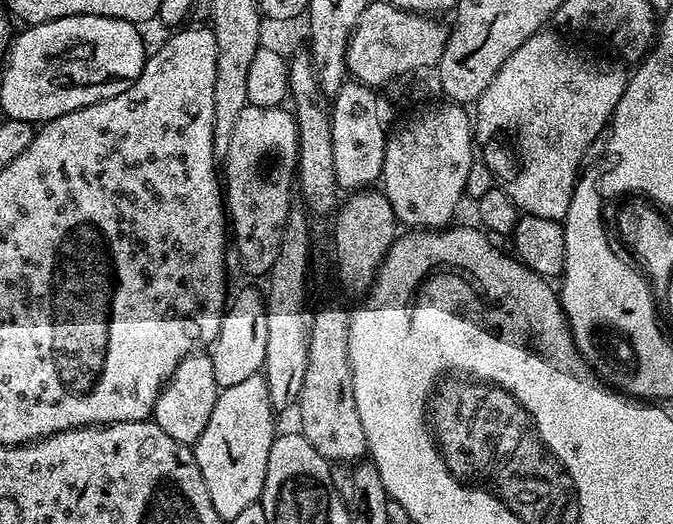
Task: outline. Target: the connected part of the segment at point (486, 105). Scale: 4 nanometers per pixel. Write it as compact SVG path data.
M548 31L533 34L502 62L474 105L474 130L482 130L484 124L486 146L500 146L509 140L502 146L508 168L494 176L519 211L563 221L582 172L582 156L594 138L605 135L629 73L624 72L623 63L587 56L571 48L559 31Z

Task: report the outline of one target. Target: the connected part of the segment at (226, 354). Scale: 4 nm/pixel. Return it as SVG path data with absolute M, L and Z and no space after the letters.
M244 288L236 297L231 297L220 323L220 334L212 339L210 355L214 366L214 382L227 386L243 382L257 375L264 367L266 358L266 300L252 288Z

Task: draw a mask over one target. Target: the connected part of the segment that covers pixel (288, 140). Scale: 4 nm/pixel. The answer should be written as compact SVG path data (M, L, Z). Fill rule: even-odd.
M249 106L242 110L242 114L238 114L238 122L234 122L234 134L230 137L230 150L222 157L222 188L226 193L226 216L230 221L230 236L234 241L234 248L236 244L236 256L240 259L241 266L252 276L267 277L268 271L274 266L274 258L278 258L282 230L286 226L288 212L294 206L292 192L294 196L299 155L298 126L295 115L287 107Z

